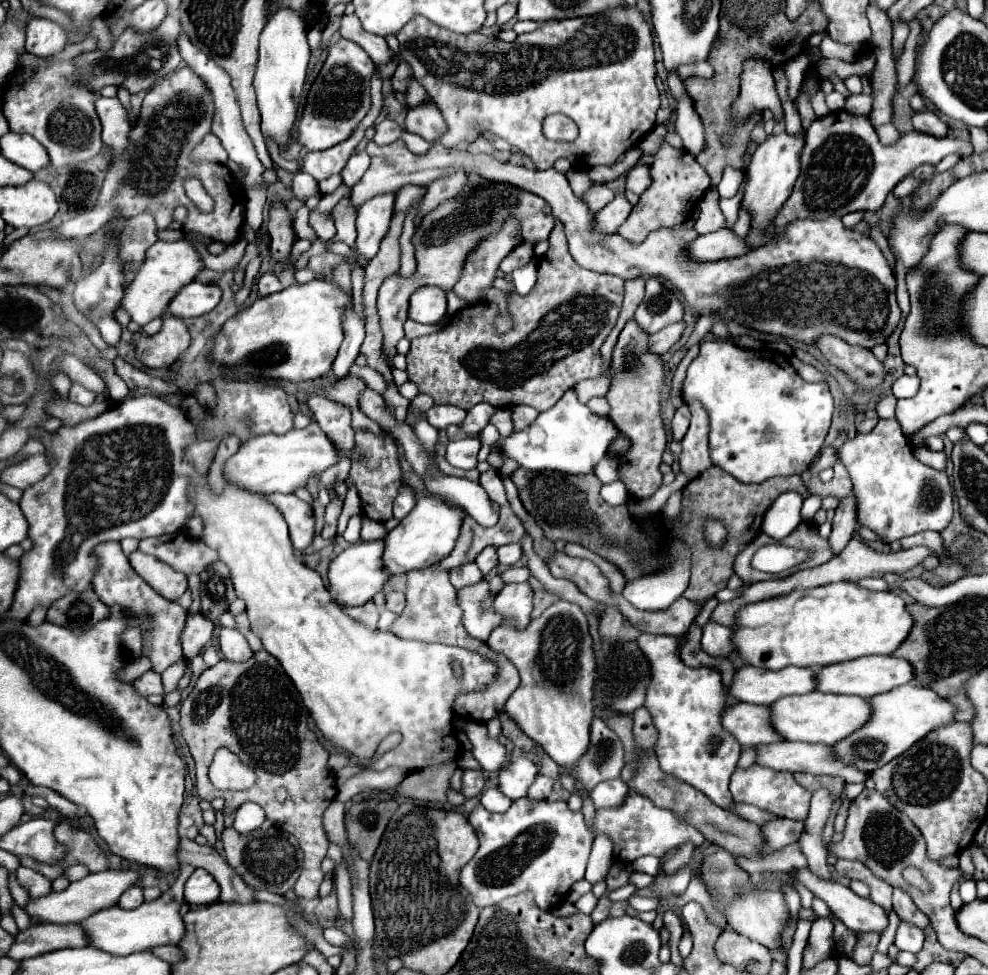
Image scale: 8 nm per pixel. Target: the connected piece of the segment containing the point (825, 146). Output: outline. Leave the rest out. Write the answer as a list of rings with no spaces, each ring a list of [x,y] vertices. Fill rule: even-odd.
[[[846,110],[832,112],[812,122],[806,130],[806,148],[802,152],[802,172],[794,192],[776,216],[776,232],[796,218],[844,216],[856,210],[880,210],[892,188],[922,164],[936,166],[944,156],[970,156],[972,142],[964,138],[936,138],[924,132],[904,132],[896,144],[884,146],[878,140],[868,116],[854,116]]]

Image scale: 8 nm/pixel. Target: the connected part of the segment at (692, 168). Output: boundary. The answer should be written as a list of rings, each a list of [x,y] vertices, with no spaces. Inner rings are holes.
[[[662,142],[654,154],[654,162],[650,166],[652,174],[652,186],[642,194],[626,222],[618,228],[618,234],[622,238],[630,240],[634,244],[640,244],[652,230],[658,230],[662,226],[682,224],[690,218],[692,208],[702,198],[702,194],[710,188],[710,176],[704,172],[704,168],[696,162],[694,156],[686,150],[672,148],[670,144]]]

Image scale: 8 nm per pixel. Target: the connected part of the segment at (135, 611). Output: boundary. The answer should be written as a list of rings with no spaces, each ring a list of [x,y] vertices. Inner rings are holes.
[[[102,542],[98,544],[94,550],[92,550],[98,566],[94,570],[94,578],[92,578],[92,584],[94,584],[94,590],[98,594],[98,598],[108,604],[108,606],[122,606],[130,616],[136,616],[138,622],[142,624],[146,618],[152,618],[152,628],[148,632],[148,636],[152,638],[152,652],[148,654],[150,662],[152,662],[152,670],[154,672],[164,672],[168,666],[172,666],[174,662],[180,662],[184,660],[182,656],[182,648],[180,648],[180,642],[178,642],[178,636],[184,628],[184,622],[186,622],[186,610],[180,608],[178,604],[174,602],[168,602],[164,600],[162,596],[158,596],[130,566],[128,562],[128,556],[122,552],[120,548],[120,542]]]

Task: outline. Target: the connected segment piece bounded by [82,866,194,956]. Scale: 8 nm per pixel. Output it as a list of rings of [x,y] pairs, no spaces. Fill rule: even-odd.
[[[182,866],[182,874],[176,878],[176,882],[156,900],[144,902],[136,910],[122,910],[120,906],[116,908],[104,908],[102,912],[96,912],[90,916],[90,920],[82,920],[84,930],[90,938],[90,944],[94,948],[100,948],[104,952],[116,954],[116,956],[126,956],[132,952],[142,952],[142,950],[152,950],[156,946],[166,946],[166,944],[180,944],[180,940],[186,934],[186,926],[180,914],[180,906],[184,904],[184,880],[190,876],[194,868],[192,866]]]

